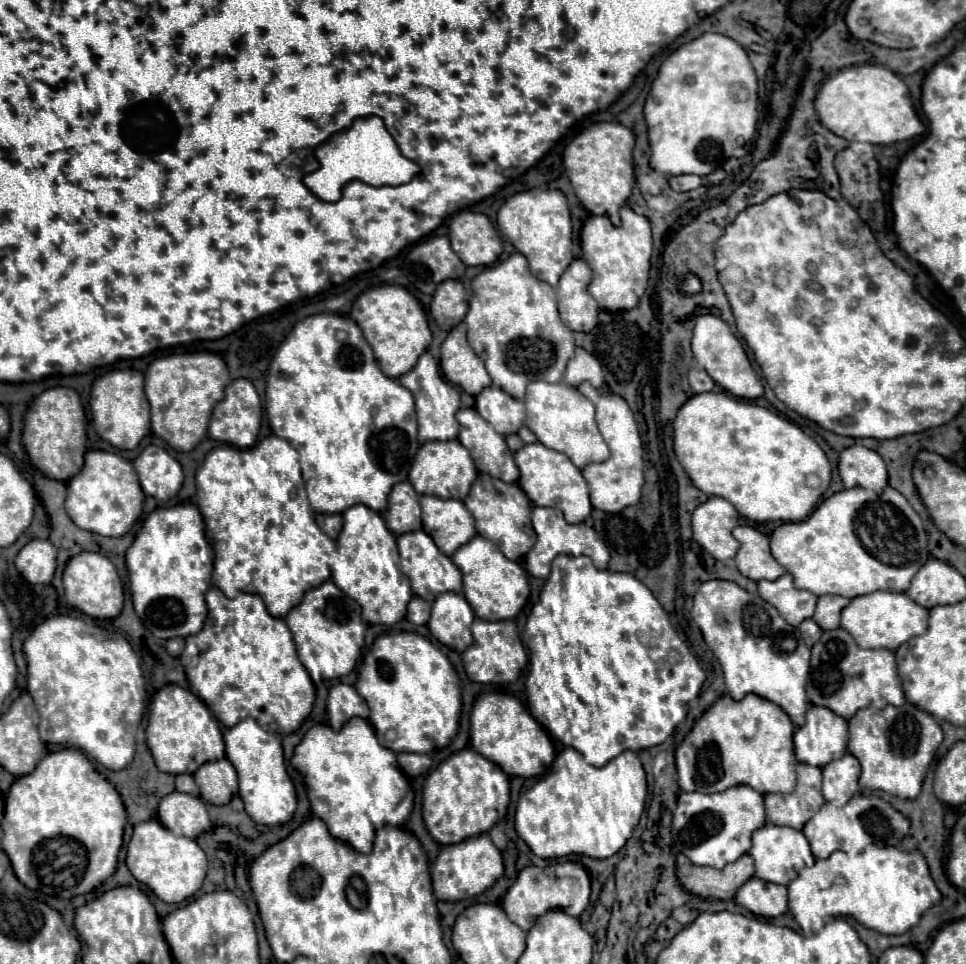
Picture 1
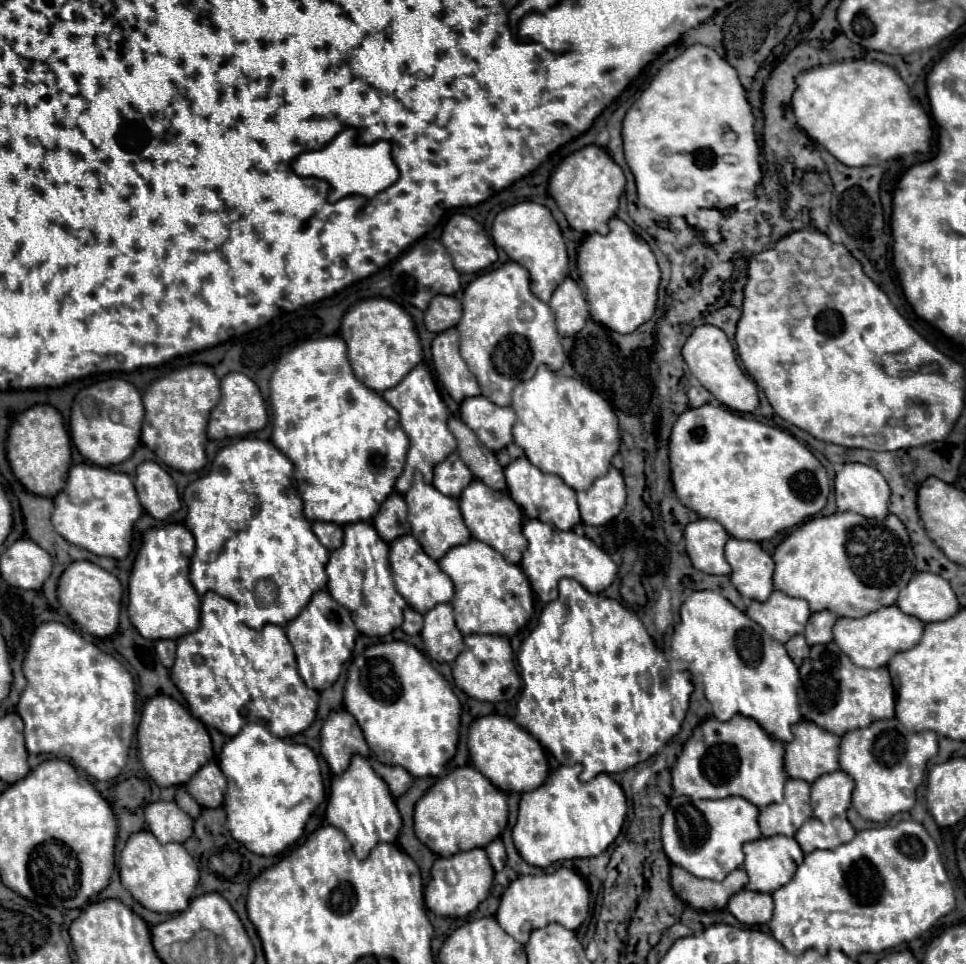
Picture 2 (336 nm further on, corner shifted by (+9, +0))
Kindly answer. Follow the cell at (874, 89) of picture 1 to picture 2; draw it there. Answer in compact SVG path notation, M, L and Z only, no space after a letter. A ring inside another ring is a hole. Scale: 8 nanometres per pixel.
M867 59L830 63L800 73L796 85L792 109L798 128L848 167L930 151L930 117L890 65Z

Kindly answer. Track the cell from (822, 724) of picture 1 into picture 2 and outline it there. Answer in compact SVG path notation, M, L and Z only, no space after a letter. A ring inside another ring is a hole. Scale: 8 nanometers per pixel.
M802 719L794 725L794 739L786 743L784 767L788 777L814 783L820 775L838 769L840 737Z

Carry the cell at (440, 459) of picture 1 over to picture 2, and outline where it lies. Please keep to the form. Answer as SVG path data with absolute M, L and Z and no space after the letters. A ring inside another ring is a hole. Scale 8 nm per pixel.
M450 453L444 461L440 461L434 467L434 481L432 485L448 495L458 499L462 489L472 481L472 473L470 469L464 465L464 461L458 457L458 453Z

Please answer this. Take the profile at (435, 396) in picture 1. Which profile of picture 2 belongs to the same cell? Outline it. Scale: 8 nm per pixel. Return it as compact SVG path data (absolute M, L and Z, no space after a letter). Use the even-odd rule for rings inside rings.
M422 363L416 365L394 389L388 389L386 393L382 393L382 397L398 411L400 425L410 439L410 447L408 447L408 455L406 455L406 467L404 467L404 473L396 481L396 491L404 495L406 489L410 489L410 485L412 485L414 473L422 473L424 481L432 483L434 465L444 461L456 449L456 441L454 441L454 435L450 433L450 429L446 425L448 407L442 401L426 365L422 365Z

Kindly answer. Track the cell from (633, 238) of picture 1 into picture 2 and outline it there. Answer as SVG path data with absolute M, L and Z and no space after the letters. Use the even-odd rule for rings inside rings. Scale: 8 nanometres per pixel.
M610 219L610 233L590 233L582 241L582 259L578 247L578 273L586 289L586 301L594 321L606 325L618 333L632 333L636 327L646 323L654 309L658 297L660 269L656 255L650 245L640 239L622 219Z

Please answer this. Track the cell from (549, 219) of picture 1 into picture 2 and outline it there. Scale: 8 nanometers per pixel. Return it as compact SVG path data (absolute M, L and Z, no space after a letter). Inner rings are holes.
M522 201L506 207L496 215L492 223L492 239L496 247L504 249L512 261L528 269L530 281L532 281L532 293L544 303L548 303L554 289L564 281L568 273L566 245L550 209L534 201Z

